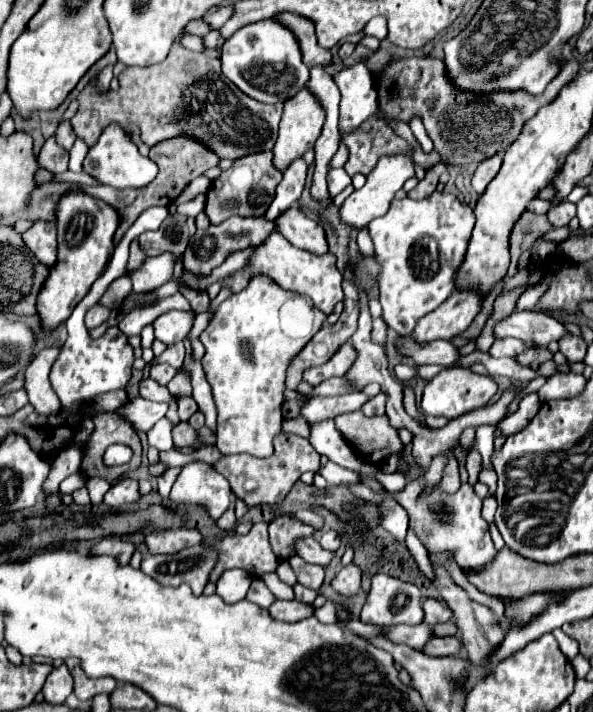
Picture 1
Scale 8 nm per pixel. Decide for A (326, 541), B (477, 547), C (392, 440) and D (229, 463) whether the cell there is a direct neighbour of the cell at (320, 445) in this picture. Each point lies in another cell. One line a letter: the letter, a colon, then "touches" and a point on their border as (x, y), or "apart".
A: apart
B: touches (372, 488)
C: touches (350, 447)
D: touches (312, 446)

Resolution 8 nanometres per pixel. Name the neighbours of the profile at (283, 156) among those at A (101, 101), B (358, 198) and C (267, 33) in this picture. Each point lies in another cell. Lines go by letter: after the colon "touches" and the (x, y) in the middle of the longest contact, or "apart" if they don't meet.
A: touches (278, 126)
B: apart
C: touches (294, 95)

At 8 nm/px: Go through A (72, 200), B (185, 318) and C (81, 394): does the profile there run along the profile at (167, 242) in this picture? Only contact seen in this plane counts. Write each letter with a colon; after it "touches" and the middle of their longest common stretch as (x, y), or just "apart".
A: apart
B: apart
C: touches (155, 229)

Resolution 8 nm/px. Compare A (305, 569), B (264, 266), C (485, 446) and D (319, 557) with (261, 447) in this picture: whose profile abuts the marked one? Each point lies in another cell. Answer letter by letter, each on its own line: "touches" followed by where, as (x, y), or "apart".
A: apart
B: touches (284, 289)
C: apart
D: apart

